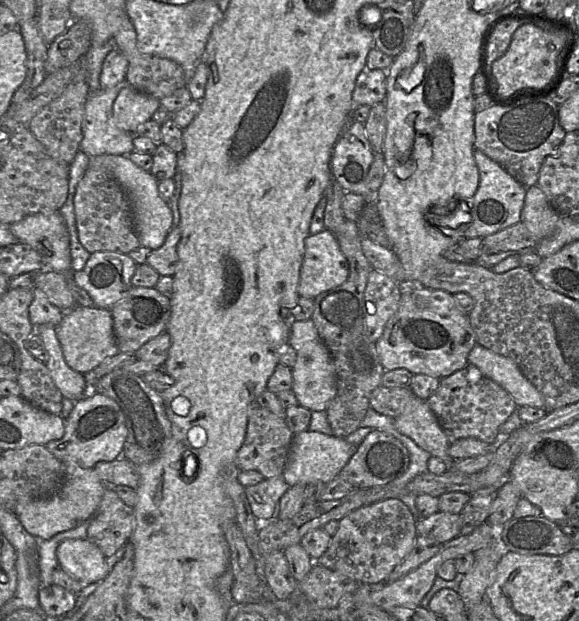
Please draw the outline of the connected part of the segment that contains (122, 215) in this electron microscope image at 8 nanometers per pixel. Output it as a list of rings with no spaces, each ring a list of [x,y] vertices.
[[[88,166],[76,188],[74,211],[79,241],[89,253],[114,251],[128,254],[141,246],[128,194],[110,170]]]

